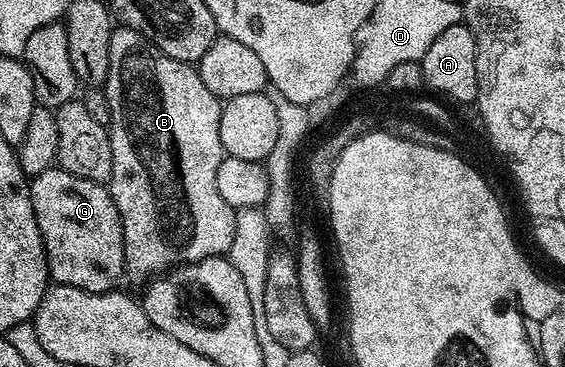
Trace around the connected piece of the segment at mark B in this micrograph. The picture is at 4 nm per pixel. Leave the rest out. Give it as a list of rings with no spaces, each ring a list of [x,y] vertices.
[[[123,26],[117,27],[110,38],[110,66],[102,91],[110,106],[110,118],[107,121],[110,150],[112,151],[110,191],[124,227],[124,267],[127,275],[137,276],[138,279],[147,281],[153,274],[160,274],[171,269],[168,268],[171,264],[194,266],[199,260],[205,260],[207,256],[224,256],[230,250],[230,242],[234,242],[234,222],[237,209],[231,208],[222,199],[222,194],[218,194],[218,166],[226,155],[220,137],[221,97],[206,90],[206,82],[202,82],[199,71],[189,61],[170,58],[165,52],[152,47],[151,42],[145,36]]]

